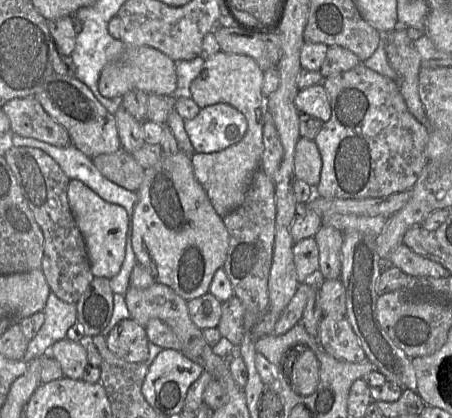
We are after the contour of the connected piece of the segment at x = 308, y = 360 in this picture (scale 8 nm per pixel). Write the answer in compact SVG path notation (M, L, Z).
M293 345L291 348L298 351L298 359L289 370L291 388L301 396L309 396L315 391L319 382L318 359L306 345Z

